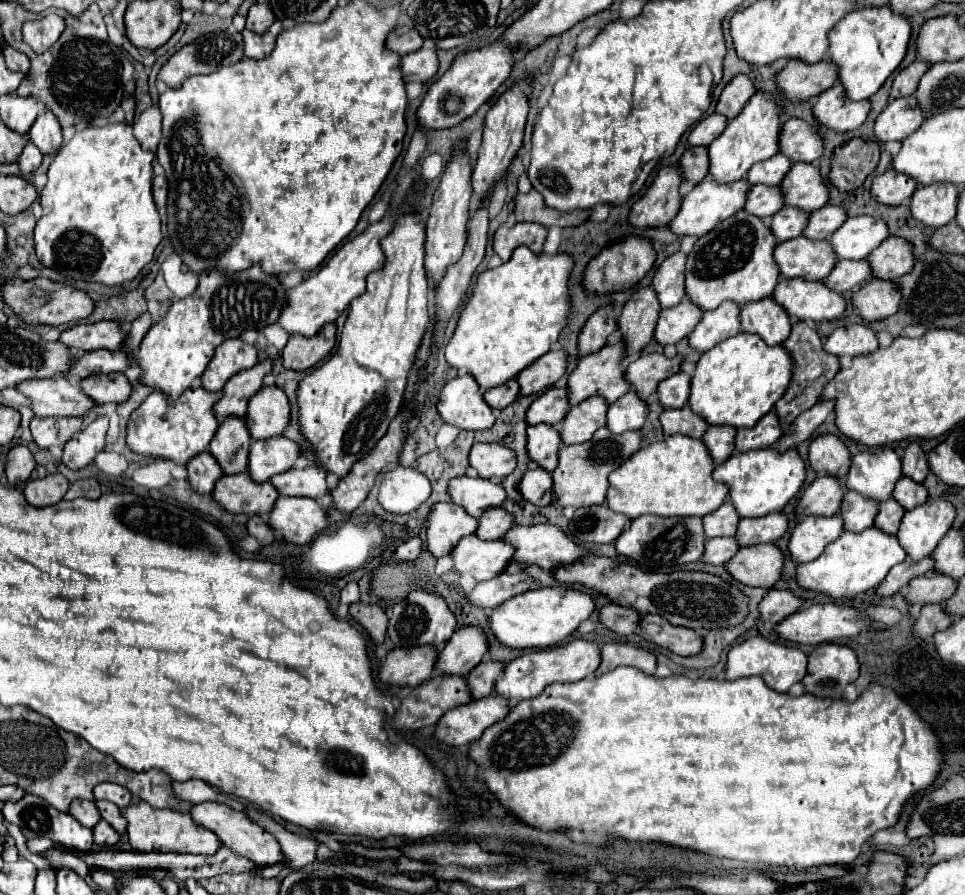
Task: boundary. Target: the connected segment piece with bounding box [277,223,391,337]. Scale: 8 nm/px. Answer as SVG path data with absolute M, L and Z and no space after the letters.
M373 223L367 231L357 235L355 239L341 245L341 249L321 267L317 273L307 277L303 283L287 291L287 307L279 315L279 325L289 335L315 335L325 323L335 321L341 311L365 291L365 279L371 271L381 269L383 265L383 251L379 241L391 231L391 223Z

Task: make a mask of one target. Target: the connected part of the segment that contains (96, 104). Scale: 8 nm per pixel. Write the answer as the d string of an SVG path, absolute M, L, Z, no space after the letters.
M95 3L85 13L73 17L63 9L49 9L49 13L61 15L67 27L59 41L41 55L35 55L25 47L25 53L31 59L31 71L19 85L17 95L35 97L45 103L63 129L87 119L91 119L91 125L105 125L123 101L121 49L109 41L103 15Z

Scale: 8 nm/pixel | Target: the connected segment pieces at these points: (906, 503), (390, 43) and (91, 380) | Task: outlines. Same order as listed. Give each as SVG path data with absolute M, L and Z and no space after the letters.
M901 477L899 483L895 485L893 497L905 511L911 511L927 501L927 491L923 485L913 483L909 477Z
M407 25L395 27L395 29L389 33L387 43L385 43L385 47L387 47L389 51L397 53L397 55L407 55L407 53L411 53L411 51L417 51L417 49L421 49L421 45L423 45L423 37L421 37L415 29L411 29L411 27L407 27Z
M99 373L81 381L81 391L97 403L121 403L129 397L131 385L123 373Z

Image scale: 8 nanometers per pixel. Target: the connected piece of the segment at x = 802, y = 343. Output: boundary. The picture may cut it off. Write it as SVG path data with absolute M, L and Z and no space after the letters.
M803 321L795 323L795 325L791 327L791 335L783 341L783 347L785 347L785 351L789 353L789 357L791 357L791 361L793 361L791 383L789 383L785 395L775 403L775 413L779 415L779 423L781 423L783 429L785 429L797 415L801 415L803 411L811 409L811 407L817 403L817 397L819 397L823 385L825 385L831 377L835 377L835 373L839 371L839 359L837 359L835 355L825 353L825 351L821 349L821 345L823 345L823 343L821 343L819 333L817 333L811 325L807 325L807 323L803 323Z

